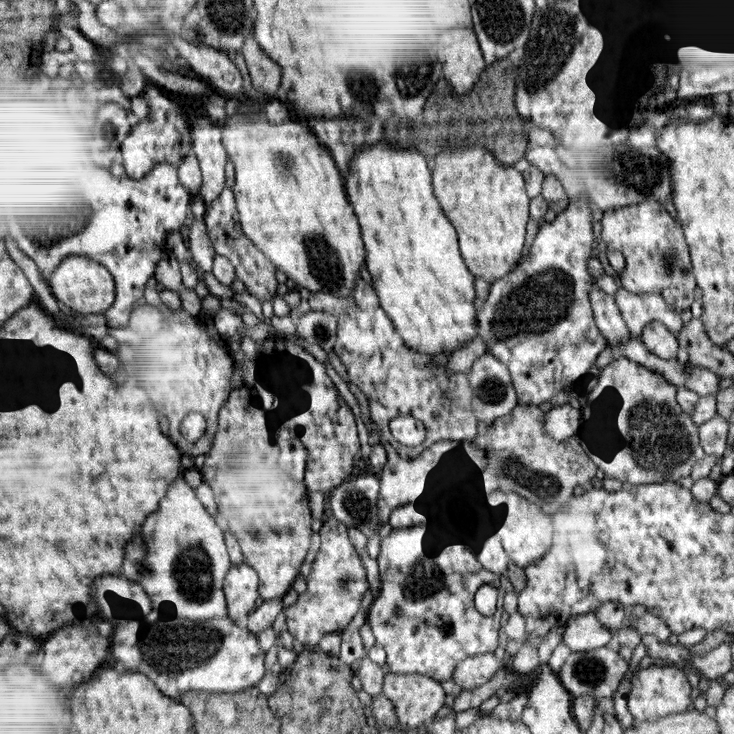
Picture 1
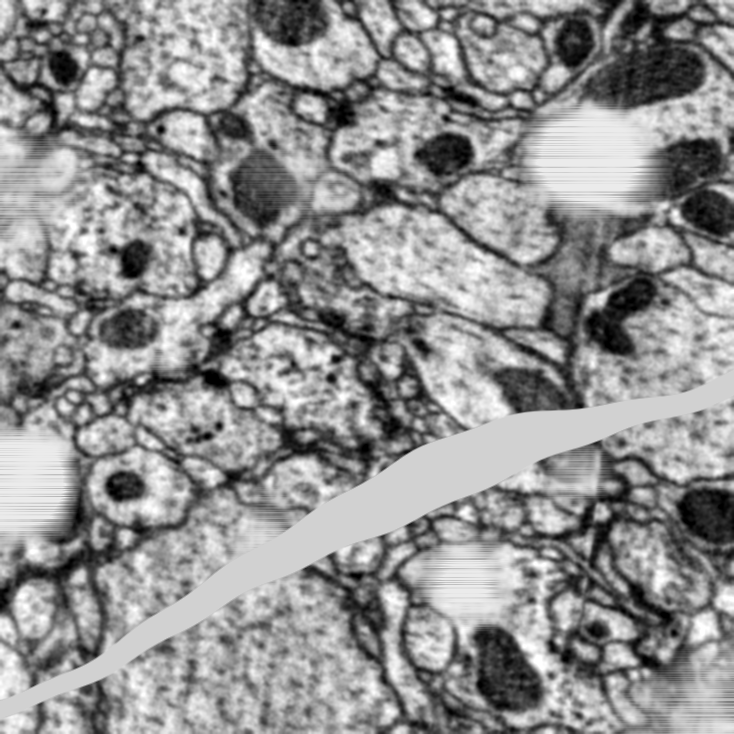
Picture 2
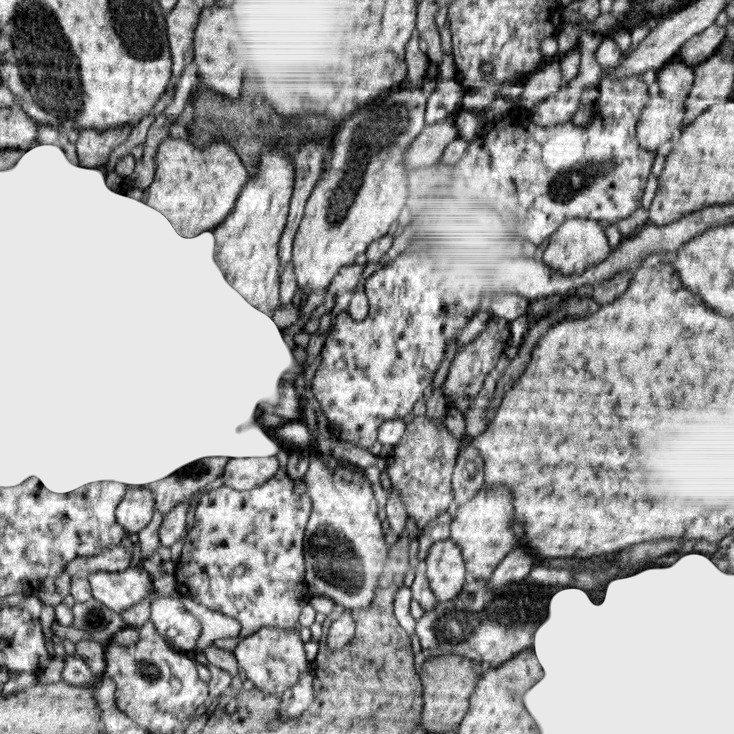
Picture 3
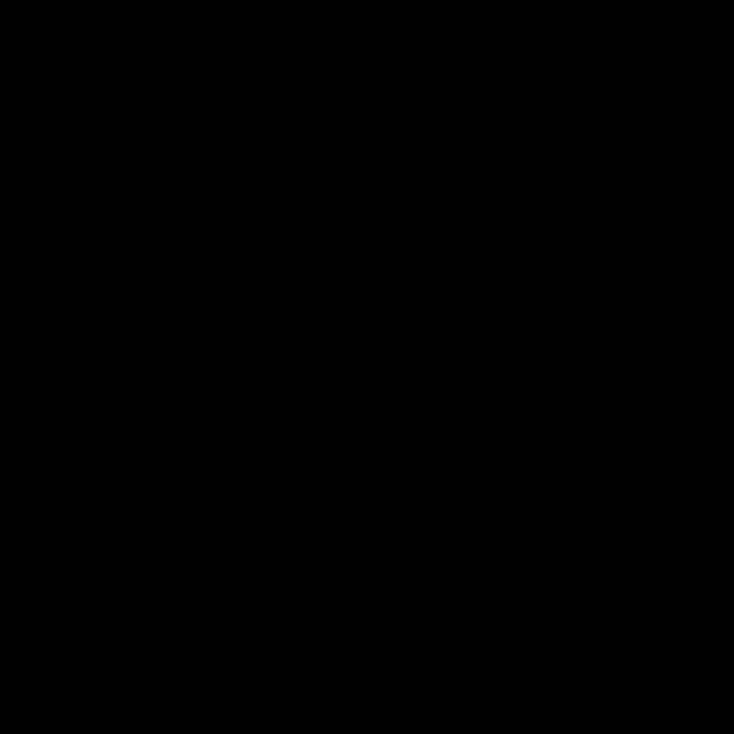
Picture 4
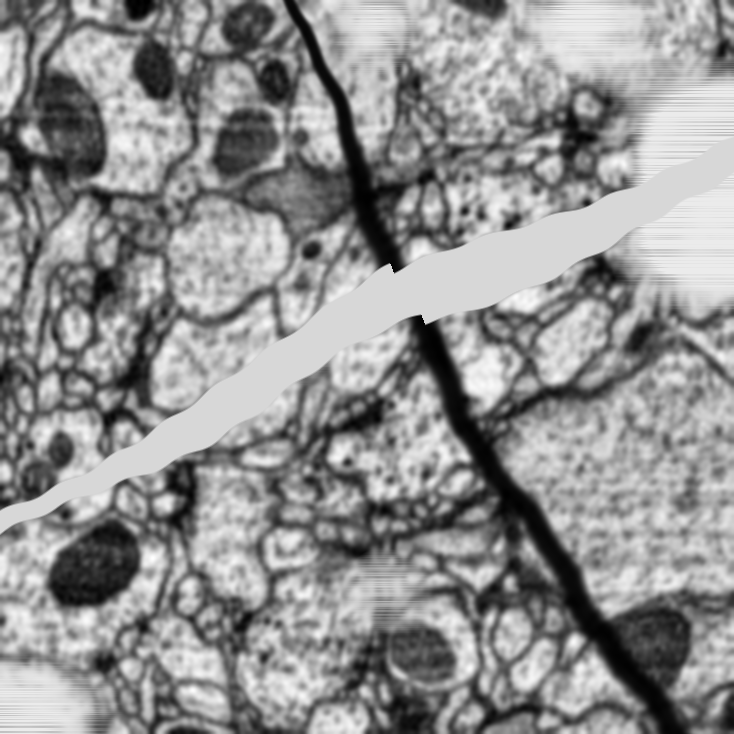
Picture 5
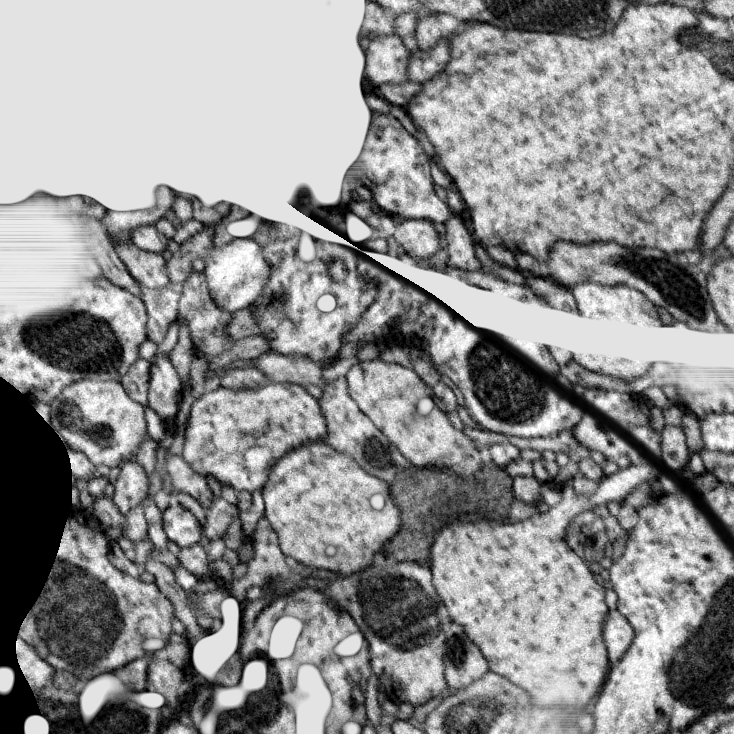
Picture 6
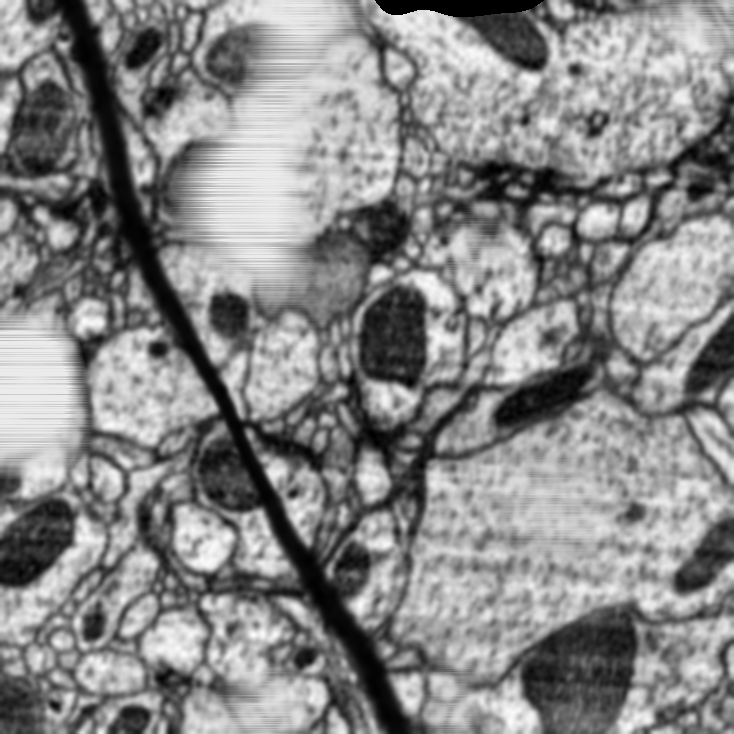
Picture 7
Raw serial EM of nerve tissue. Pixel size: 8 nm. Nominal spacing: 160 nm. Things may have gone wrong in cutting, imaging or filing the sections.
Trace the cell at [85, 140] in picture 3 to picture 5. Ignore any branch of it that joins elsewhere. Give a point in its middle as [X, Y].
[67, 243]

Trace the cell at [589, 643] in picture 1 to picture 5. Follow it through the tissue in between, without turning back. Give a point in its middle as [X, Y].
[170, 641]

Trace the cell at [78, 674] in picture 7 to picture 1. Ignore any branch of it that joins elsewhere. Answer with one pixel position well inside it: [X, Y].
[473, 671]

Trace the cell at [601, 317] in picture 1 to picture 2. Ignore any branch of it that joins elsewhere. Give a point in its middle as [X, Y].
[392, 74]

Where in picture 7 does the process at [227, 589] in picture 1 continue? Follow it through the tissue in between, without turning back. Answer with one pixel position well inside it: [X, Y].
[402, 692]

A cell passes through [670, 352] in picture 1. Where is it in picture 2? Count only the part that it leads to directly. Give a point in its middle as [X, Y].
[409, 49]

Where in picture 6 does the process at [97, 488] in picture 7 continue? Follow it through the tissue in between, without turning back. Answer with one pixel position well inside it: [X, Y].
[164, 394]

